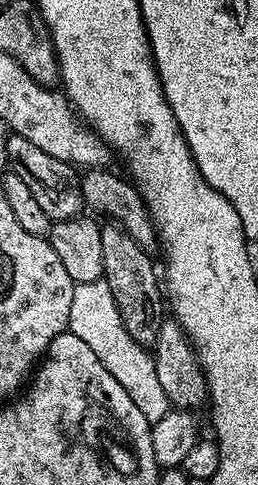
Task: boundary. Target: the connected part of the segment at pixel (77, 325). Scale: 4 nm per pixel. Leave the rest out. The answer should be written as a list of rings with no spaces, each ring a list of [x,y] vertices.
[[[103,278],[74,286],[71,297],[71,317],[67,330],[75,337],[87,341],[93,357],[103,361],[106,376],[115,381],[120,390],[121,387],[125,390],[124,398],[136,408],[136,414],[137,411],[141,415],[149,415],[148,417],[160,417],[165,414],[167,410],[165,395],[161,392],[151,395],[148,391],[149,387],[151,389],[150,352],[133,341],[123,327],[122,318],[119,317],[115,307],[115,300],[111,297],[111,291]]]

